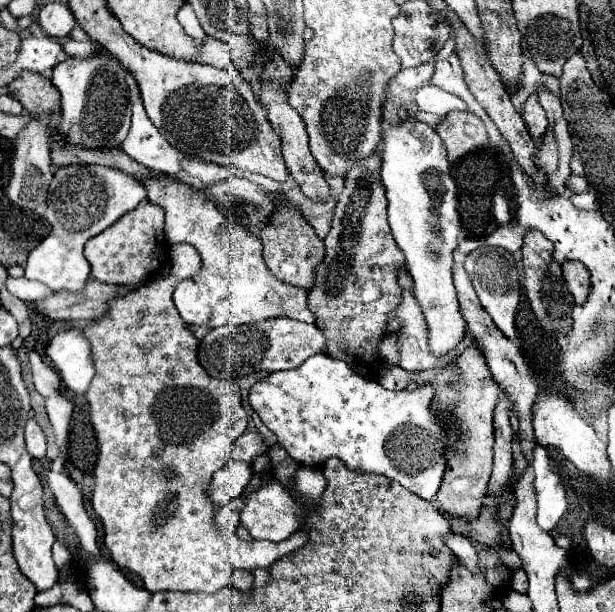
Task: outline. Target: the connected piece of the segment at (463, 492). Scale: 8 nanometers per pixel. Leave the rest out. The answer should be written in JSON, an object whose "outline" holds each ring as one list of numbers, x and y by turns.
{"outline":[[476,341,458,355,456,371,452,369,432,369,410,373,398,365,386,365,378,371,378,383,388,390,399,391,407,387,412,379,422,383,432,383,436,387,436,407,438,417,448,433,448,469,444,473,442,487,436,495,442,513,452,513,454,517,472,521,480,515,486,499,486,487,493,465,494,405,499,399,500,387,494,381,484,353]]}

